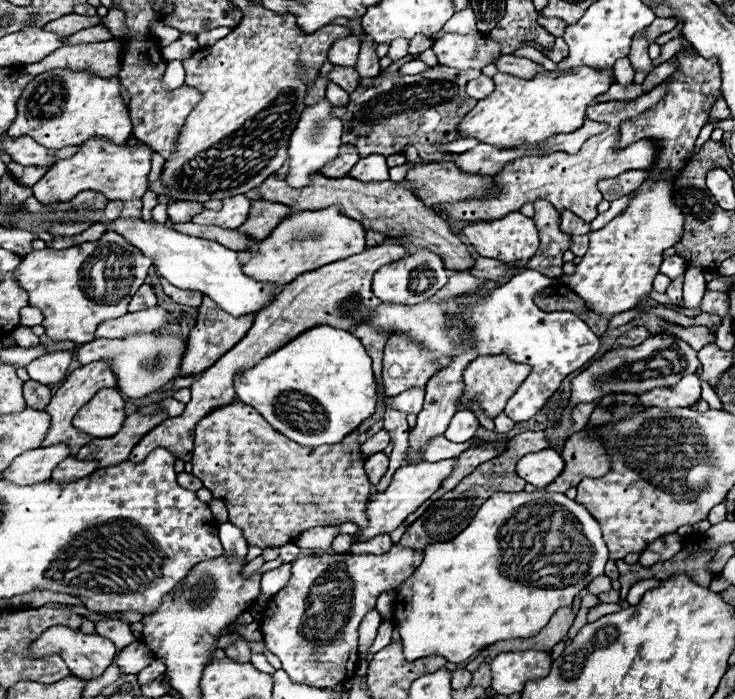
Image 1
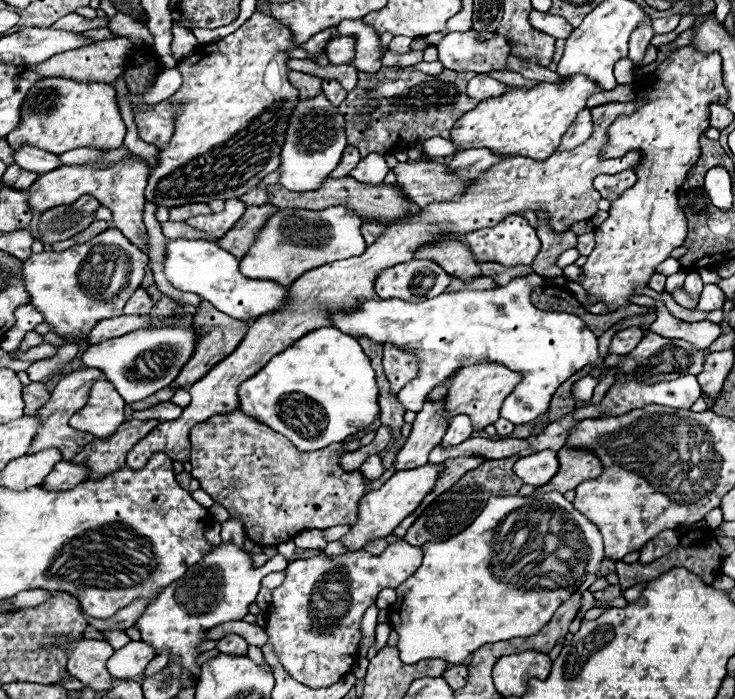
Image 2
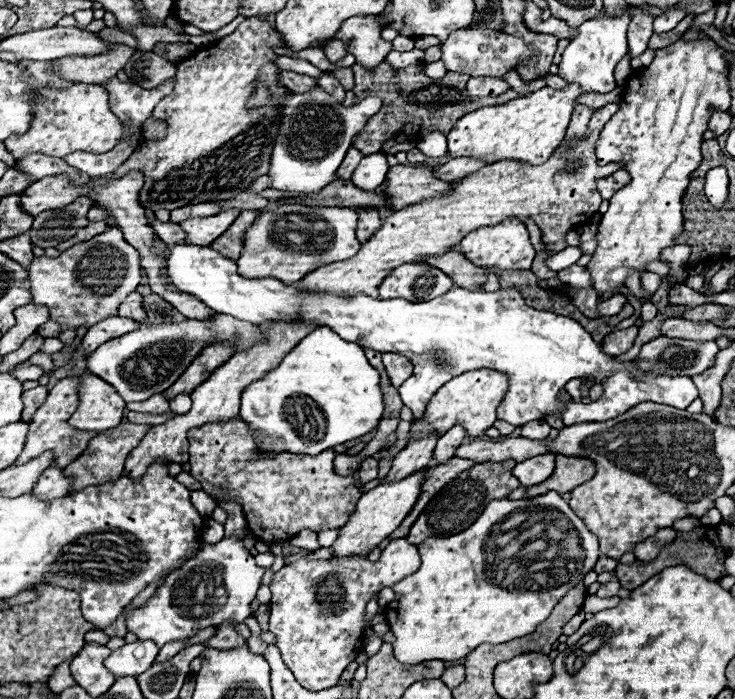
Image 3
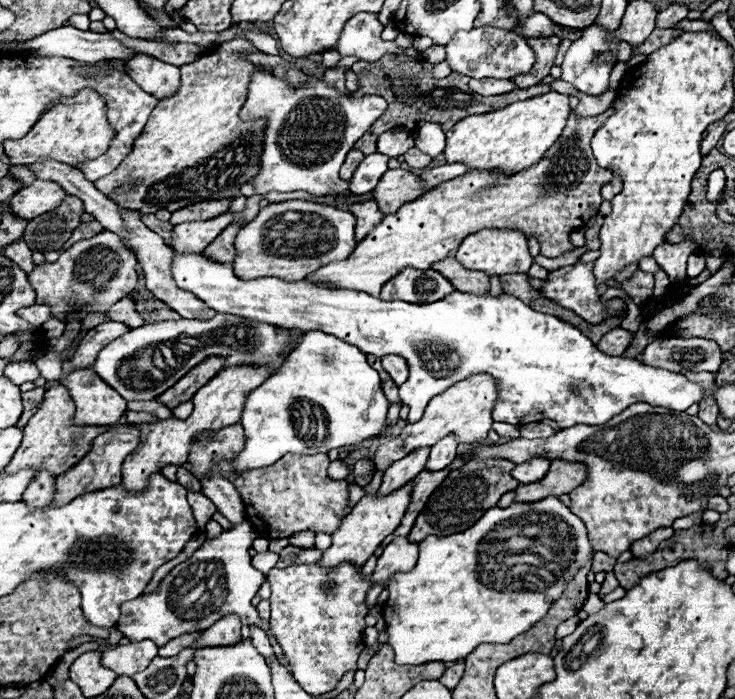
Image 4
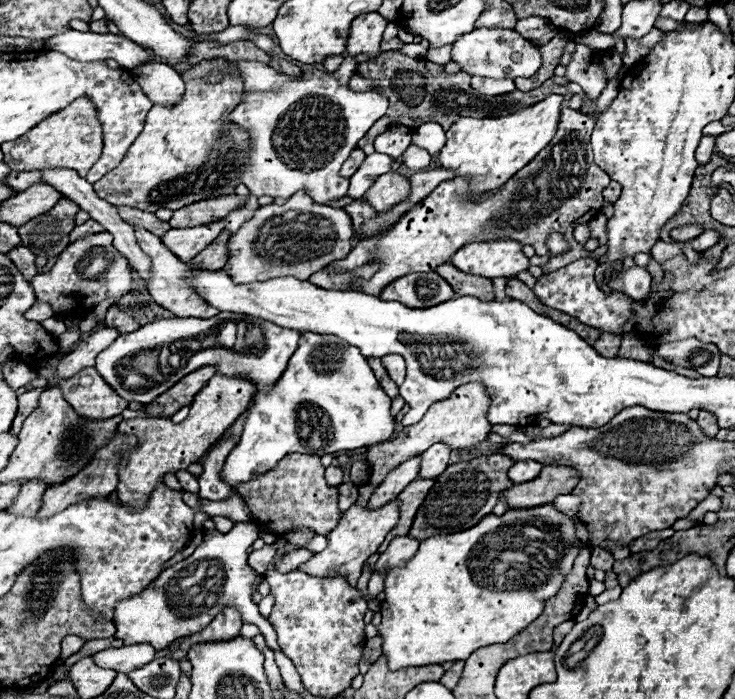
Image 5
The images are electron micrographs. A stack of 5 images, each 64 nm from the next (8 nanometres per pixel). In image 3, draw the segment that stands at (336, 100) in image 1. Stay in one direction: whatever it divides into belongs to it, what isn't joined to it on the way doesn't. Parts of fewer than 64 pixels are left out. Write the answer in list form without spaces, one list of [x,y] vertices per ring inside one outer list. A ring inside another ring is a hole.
[[[332,72],[322,74],[322,76],[318,78],[318,84],[320,84],[320,86],[324,86],[324,90],[328,90],[332,96],[336,96],[336,98],[342,98],[342,100],[344,100],[346,90],[342,88],[342,84],[336,80],[336,76],[334,76]]]

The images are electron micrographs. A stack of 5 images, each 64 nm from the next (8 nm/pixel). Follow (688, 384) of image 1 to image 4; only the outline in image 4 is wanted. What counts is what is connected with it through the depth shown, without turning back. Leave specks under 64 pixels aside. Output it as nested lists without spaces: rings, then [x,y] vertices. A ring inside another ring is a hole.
[[[176,254],[174,258],[174,268],[172,268],[172,274],[176,278],[176,284],[192,294],[196,294],[202,302],[206,302],[208,306],[212,306],[212,310],[216,312],[224,312],[224,314],[234,314],[234,316],[242,316],[242,318],[248,318],[248,320],[258,320],[258,322],[268,322],[268,324],[274,324],[274,326],[280,326],[280,328],[296,328],[300,332],[308,332],[308,330],[322,330],[326,334],[334,334],[336,338],[348,342],[348,344],[354,344],[358,346],[364,354],[376,354],[376,356],[386,356],[386,354],[400,354],[402,358],[406,358],[408,362],[408,368],[410,368],[410,374],[408,374],[408,380],[400,386],[400,398],[404,404],[410,406],[410,411],[407,417],[407,423],[412,424],[419,421],[428,406],[428,402],[442,394],[444,390],[448,390],[450,386],[454,386],[456,382],[464,380],[464,378],[470,378],[474,374],[490,374],[494,380],[496,380],[496,386],[498,386],[498,400],[492,408],[492,418],[494,422],[506,422],[506,424],[516,424],[516,426],[522,426],[522,424],[528,424],[528,422],[540,422],[540,420],[522,420],[522,418],[550,418],[554,422],[558,422],[560,428],[570,428],[574,424],[588,424],[588,426],[600,426],[604,422],[608,422],[610,418],[614,418],[616,414],[620,414],[622,410],[626,410],[628,406],[636,404],[636,402],[646,402],[650,406],[662,406],[662,408],[668,408],[668,410],[676,410],[676,412],[684,412],[688,410],[692,404],[698,404],[702,402],[702,398],[706,396],[706,390],[700,388],[698,384],[690,382],[686,376],[682,374],[676,374],[676,372],[670,372],[670,370],[662,370],[662,368],[654,368],[654,366],[646,366],[642,364],[640,360],[632,360],[632,358],[622,358],[622,356],[606,356],[602,354],[578,328],[574,328],[572,324],[566,324],[554,316],[548,316],[548,314],[540,314],[536,310],[532,310],[530,306],[526,306],[522,300],[510,296],[510,294],[502,294],[500,298],[496,296],[476,296],[476,294],[466,294],[466,292],[452,292],[448,298],[442,298],[440,302],[432,302],[432,304],[408,304],[408,302],[402,302],[402,300],[380,300],[380,298],[374,298],[366,292],[356,292],[356,290],[330,290],[330,288],[320,288],[308,280],[280,280],[280,278],[258,278],[258,280],[252,280],[252,282],[242,282],[238,278],[234,278],[234,270],[230,264],[218,264],[218,262],[212,262],[208,258],[204,258],[202,254]],[[572,388],[578,390],[578,394],[572,392]]]

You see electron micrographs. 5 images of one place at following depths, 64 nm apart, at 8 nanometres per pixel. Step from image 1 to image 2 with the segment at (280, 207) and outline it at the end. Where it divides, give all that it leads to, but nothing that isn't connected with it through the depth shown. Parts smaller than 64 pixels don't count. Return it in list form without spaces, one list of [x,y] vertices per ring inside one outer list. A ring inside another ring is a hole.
[[[272,204],[246,208],[242,218],[236,222],[236,226],[232,226],[232,230],[228,230],[216,244],[222,250],[234,254],[236,258],[242,258],[246,254],[246,250],[250,248],[250,244],[254,242],[256,232],[264,226],[266,218],[272,216],[274,212],[278,212],[278,208],[274,208]]]

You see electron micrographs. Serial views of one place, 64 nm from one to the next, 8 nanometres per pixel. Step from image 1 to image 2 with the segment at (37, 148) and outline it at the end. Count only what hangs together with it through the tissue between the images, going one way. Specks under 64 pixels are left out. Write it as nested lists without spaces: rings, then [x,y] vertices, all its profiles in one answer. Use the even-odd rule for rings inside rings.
[[[22,146],[20,150],[16,150],[14,160],[22,170],[36,172],[38,176],[48,174],[48,172],[64,166],[64,162],[56,154],[48,154],[44,150],[36,150],[32,146]]]

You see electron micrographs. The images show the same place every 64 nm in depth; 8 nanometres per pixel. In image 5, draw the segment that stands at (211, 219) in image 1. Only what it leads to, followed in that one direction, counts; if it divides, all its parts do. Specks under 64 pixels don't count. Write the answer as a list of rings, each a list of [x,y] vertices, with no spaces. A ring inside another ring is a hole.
[[[224,220],[206,224],[206,226],[194,226],[194,228],[172,228],[162,236],[162,244],[182,262],[190,262],[204,246],[208,246],[224,228]]]

